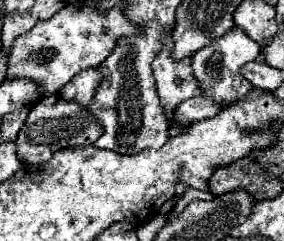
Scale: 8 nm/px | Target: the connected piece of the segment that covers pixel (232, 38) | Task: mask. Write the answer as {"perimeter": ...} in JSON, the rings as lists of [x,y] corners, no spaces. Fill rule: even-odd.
{"perimeter":[[[234,26],[228,34],[210,40],[208,46],[200,48],[194,58],[192,58],[192,68],[194,68],[194,76],[200,82],[200,88],[204,92],[212,92],[212,96],[216,96],[216,100],[236,100],[236,96],[244,96],[244,92],[250,92],[252,86],[248,86],[248,80],[244,80],[244,76],[240,74],[240,68],[246,62],[256,60],[260,54],[260,46],[246,34],[242,32],[242,28]]]}

